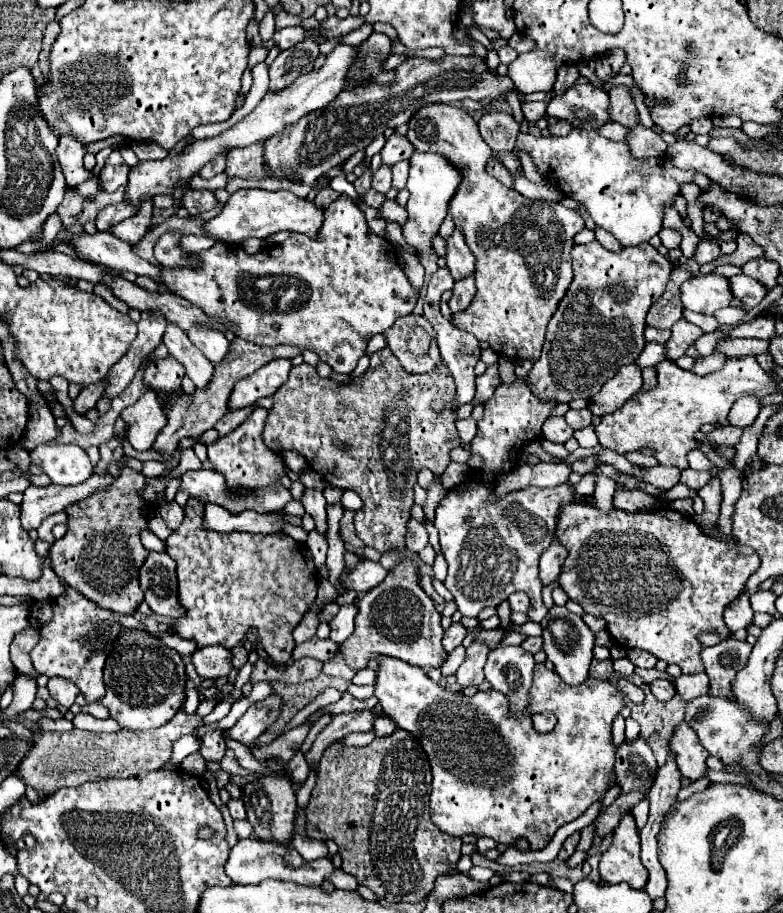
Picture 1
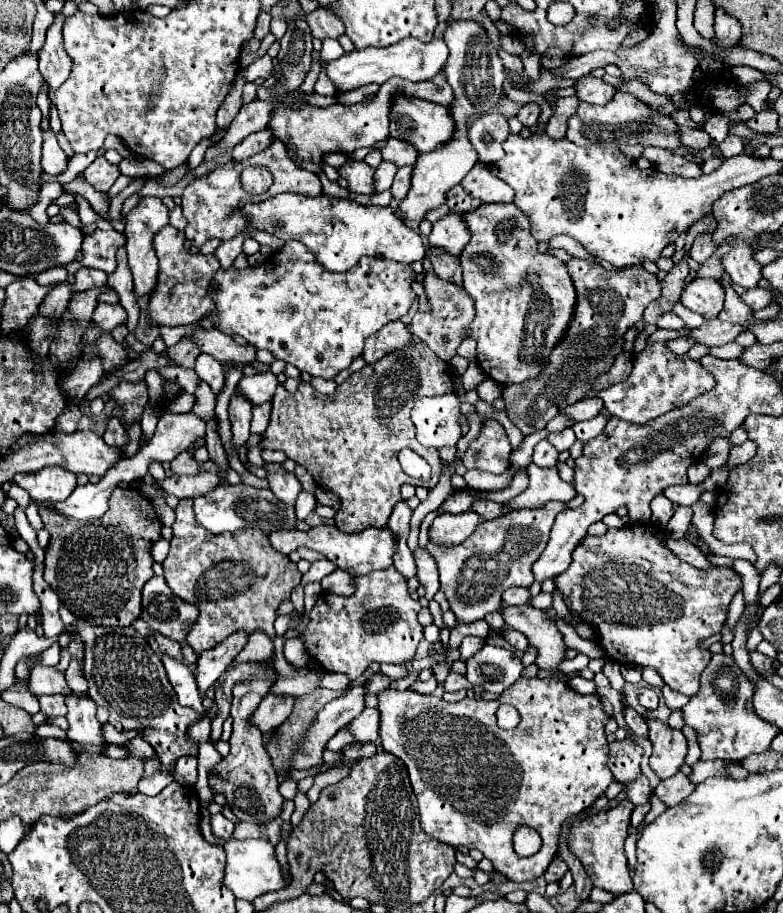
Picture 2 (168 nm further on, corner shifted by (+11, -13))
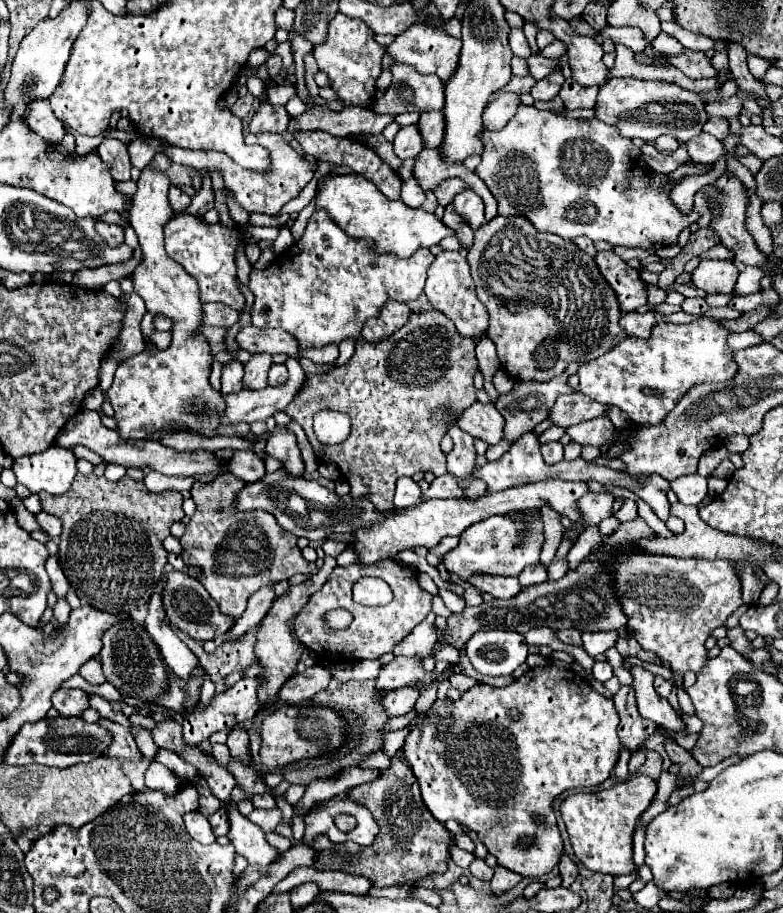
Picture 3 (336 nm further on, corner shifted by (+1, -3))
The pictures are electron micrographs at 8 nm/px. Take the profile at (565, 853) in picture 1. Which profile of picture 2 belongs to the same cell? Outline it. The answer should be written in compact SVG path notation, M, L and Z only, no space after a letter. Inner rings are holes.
M557 855L553 861L551 861L551 865L547 867L547 871L545 871L545 879L547 881L559 881L563 875L565 875L565 871L567 871L567 865L565 865L565 861Z

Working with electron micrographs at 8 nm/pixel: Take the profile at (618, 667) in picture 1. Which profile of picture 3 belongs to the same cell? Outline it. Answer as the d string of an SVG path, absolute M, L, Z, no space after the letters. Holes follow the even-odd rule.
M595 663L595 665L593 665L593 677L595 677L597 681L605 683L607 679L613 677L613 669L611 669L611 665L609 665L609 663Z

